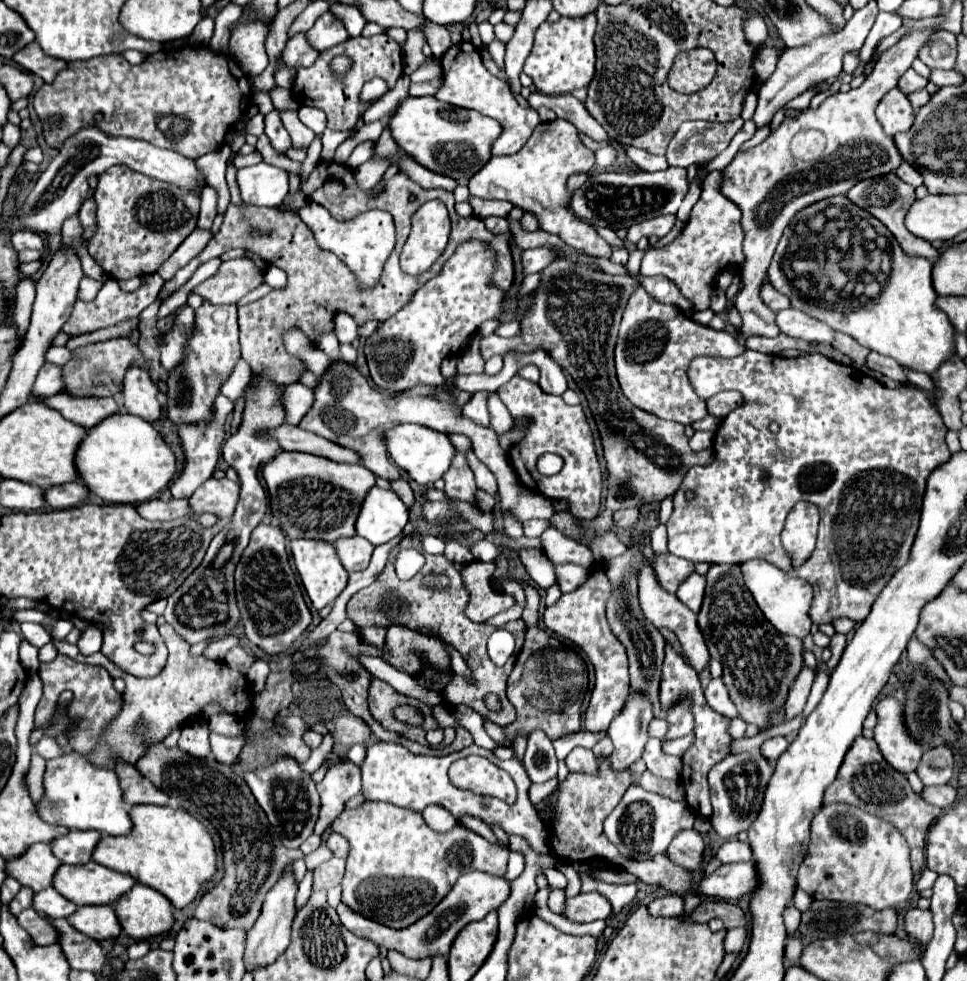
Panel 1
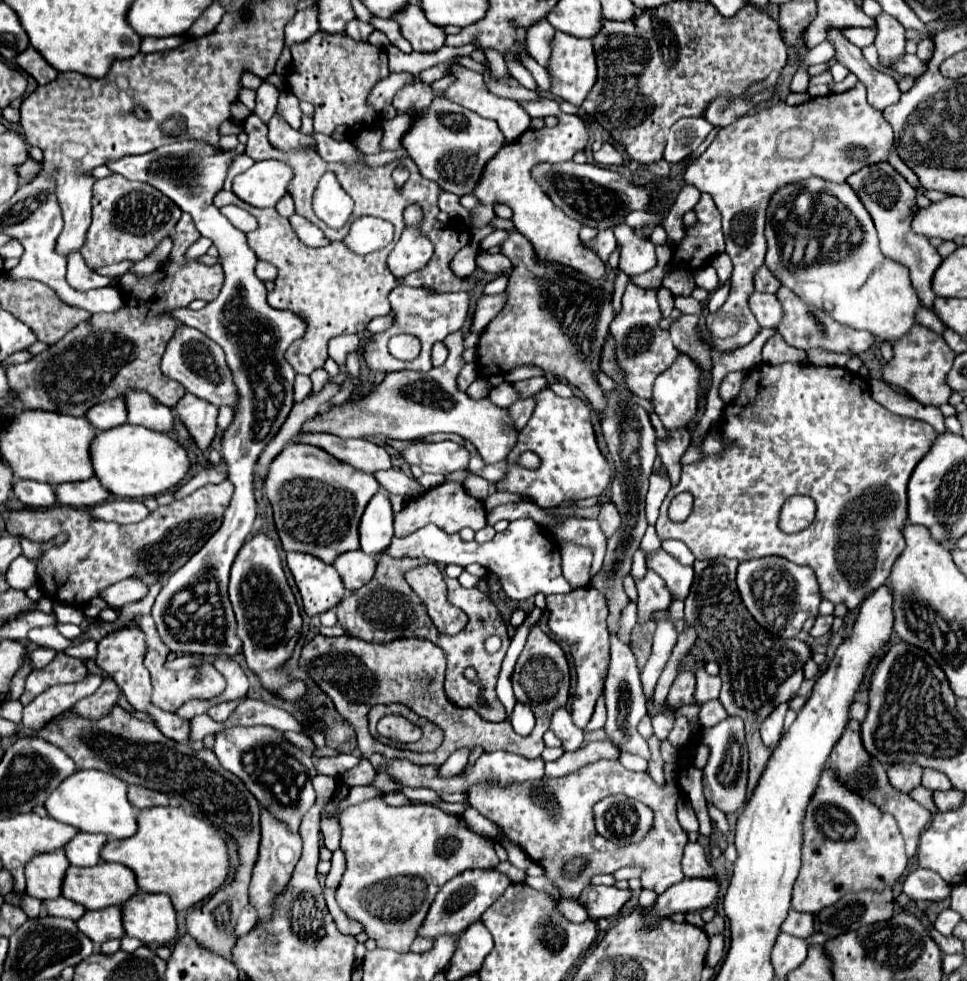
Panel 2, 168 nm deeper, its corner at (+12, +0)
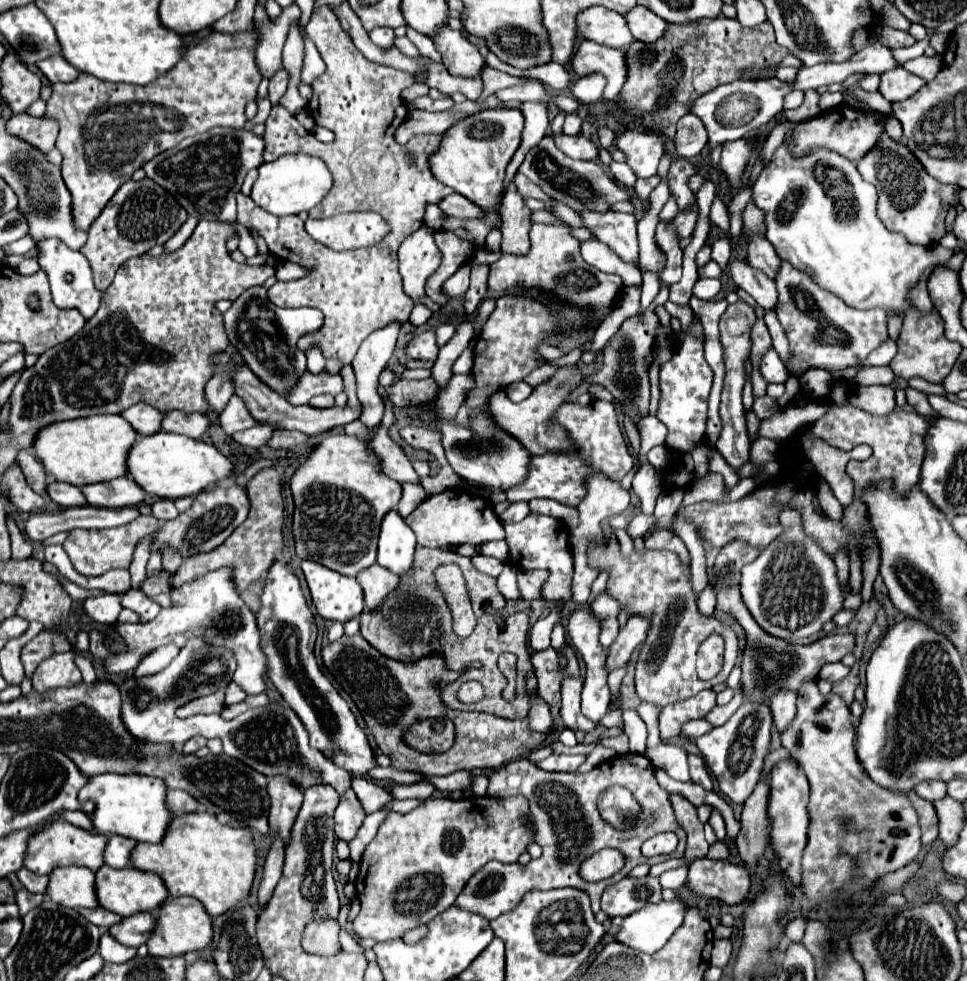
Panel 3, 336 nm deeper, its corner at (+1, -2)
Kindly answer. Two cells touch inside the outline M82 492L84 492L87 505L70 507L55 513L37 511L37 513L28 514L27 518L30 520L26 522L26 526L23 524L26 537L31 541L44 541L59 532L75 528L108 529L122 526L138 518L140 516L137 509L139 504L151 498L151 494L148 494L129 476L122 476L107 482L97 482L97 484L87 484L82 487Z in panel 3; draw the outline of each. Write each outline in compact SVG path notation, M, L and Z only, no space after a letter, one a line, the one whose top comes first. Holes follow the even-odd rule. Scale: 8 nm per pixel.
M129 476L112 481L87 484L82 487L87 505L102 508L134 508L151 498L141 486Z
M77 506L55 513L37 511L28 514L30 518L23 524L26 537L31 541L44 541L58 534L79 529L108 529L128 524L140 513L134 508L102 508L97 506Z

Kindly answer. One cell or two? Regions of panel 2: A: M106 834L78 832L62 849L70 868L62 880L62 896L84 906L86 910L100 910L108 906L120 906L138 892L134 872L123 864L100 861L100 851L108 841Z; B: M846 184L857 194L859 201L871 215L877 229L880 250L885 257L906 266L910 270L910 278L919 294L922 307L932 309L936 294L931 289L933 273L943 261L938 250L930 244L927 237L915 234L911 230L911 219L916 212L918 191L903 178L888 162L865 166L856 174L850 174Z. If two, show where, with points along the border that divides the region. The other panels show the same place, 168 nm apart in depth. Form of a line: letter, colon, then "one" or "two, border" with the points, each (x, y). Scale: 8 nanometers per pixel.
A: two, border (100, 862), (88, 866), (70, 865)
B: one

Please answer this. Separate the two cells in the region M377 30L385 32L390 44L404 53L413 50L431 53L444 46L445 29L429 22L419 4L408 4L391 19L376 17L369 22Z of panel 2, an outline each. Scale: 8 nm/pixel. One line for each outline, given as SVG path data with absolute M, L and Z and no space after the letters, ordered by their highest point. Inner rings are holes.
M419 4L406 5L392 19L399 25L401 36L411 43L413 50L431 53L444 46L444 27L429 22Z
M374 15L369 23L374 26L373 28L385 32L391 45L396 46L404 53L410 53L413 51L411 43L401 36L401 28L399 28L399 25L392 18L384 19Z

